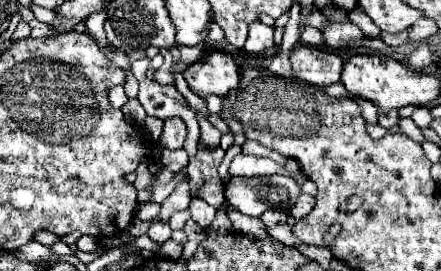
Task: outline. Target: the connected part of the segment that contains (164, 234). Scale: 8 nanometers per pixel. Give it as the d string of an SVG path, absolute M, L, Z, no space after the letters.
M154 223L150 229L148 229L148 235L152 241L156 243L166 243L170 239L170 225L168 223Z

